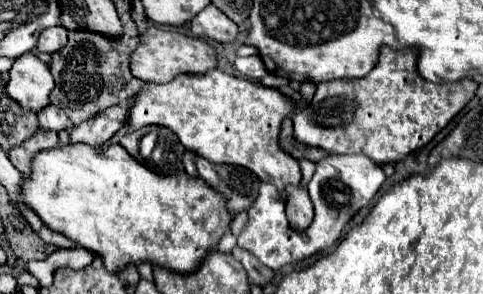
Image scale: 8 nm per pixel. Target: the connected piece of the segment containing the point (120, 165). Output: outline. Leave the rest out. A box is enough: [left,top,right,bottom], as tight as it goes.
[21,144,233,274]

